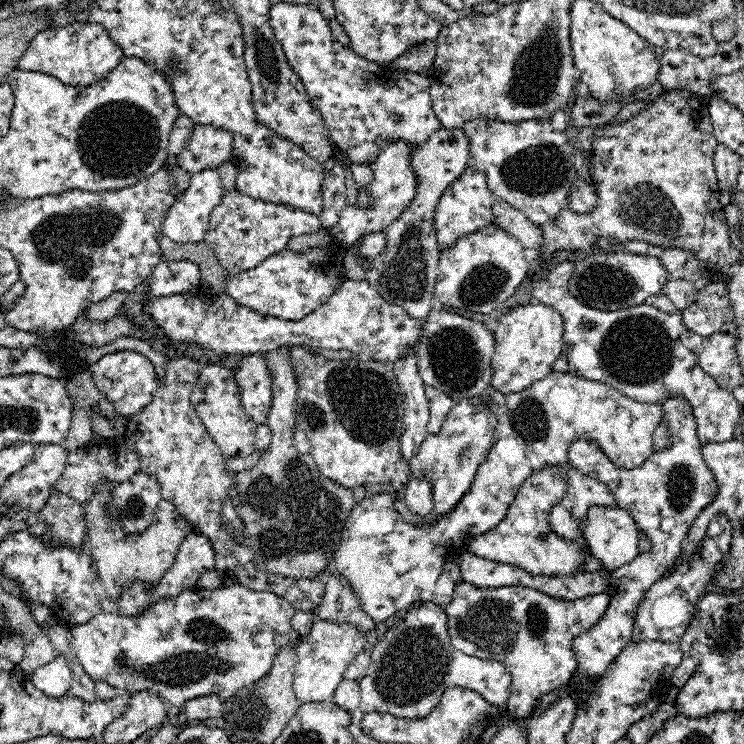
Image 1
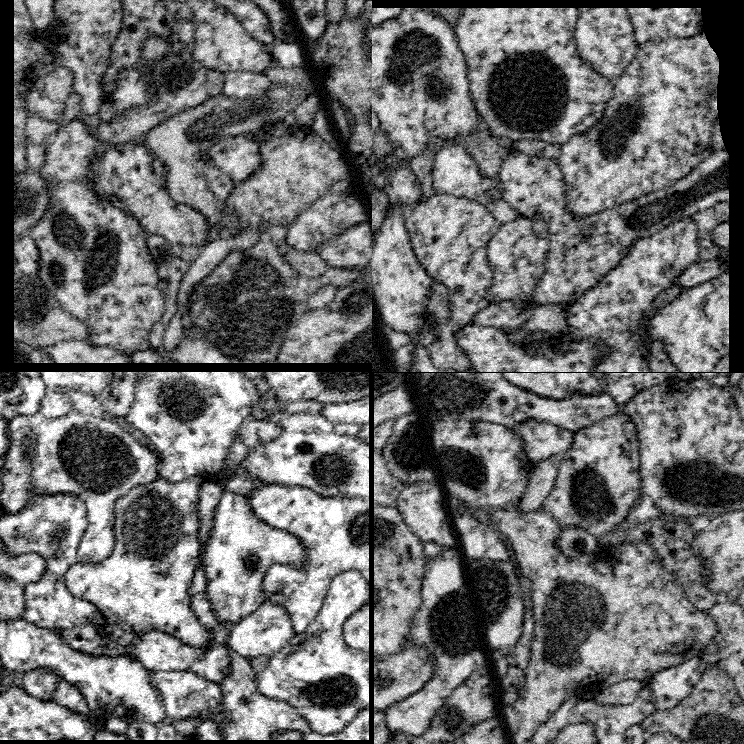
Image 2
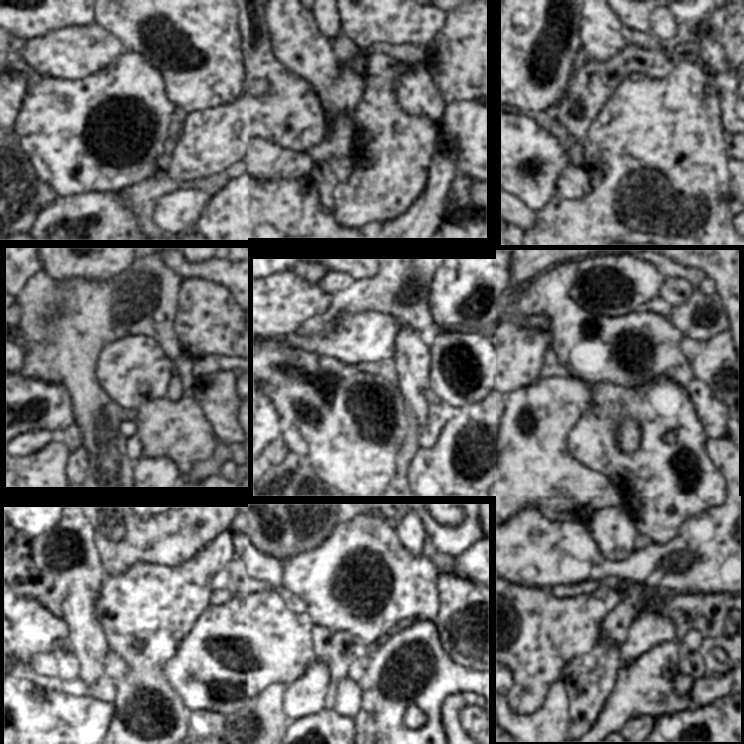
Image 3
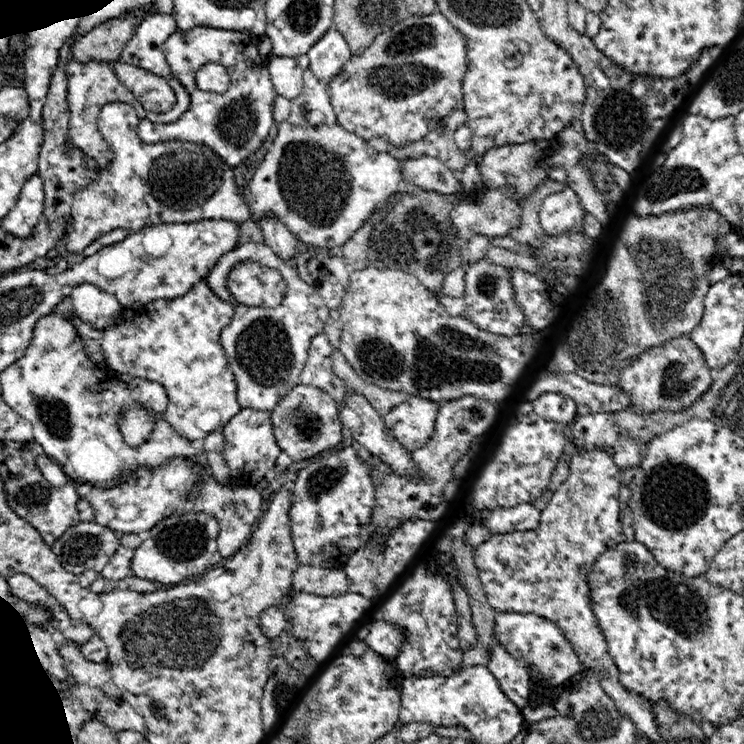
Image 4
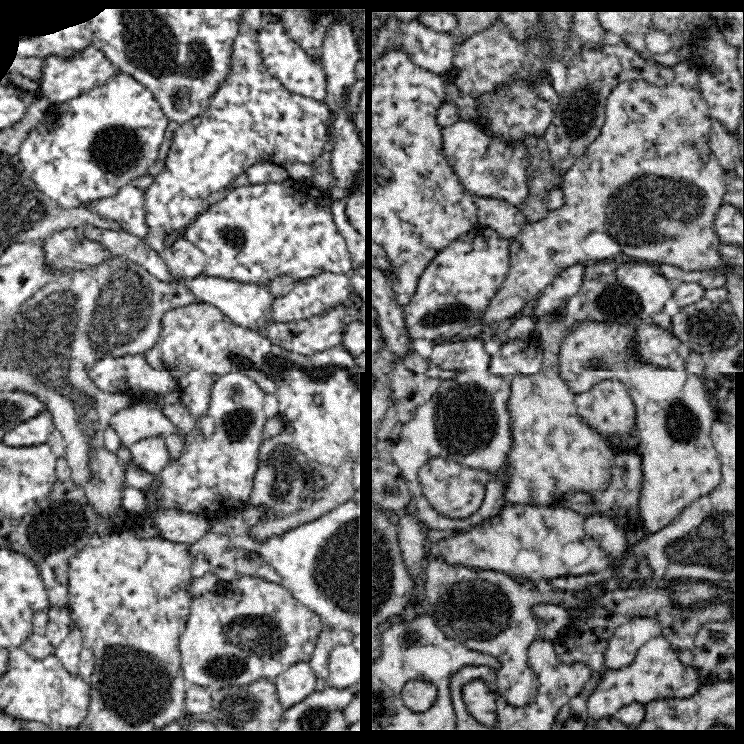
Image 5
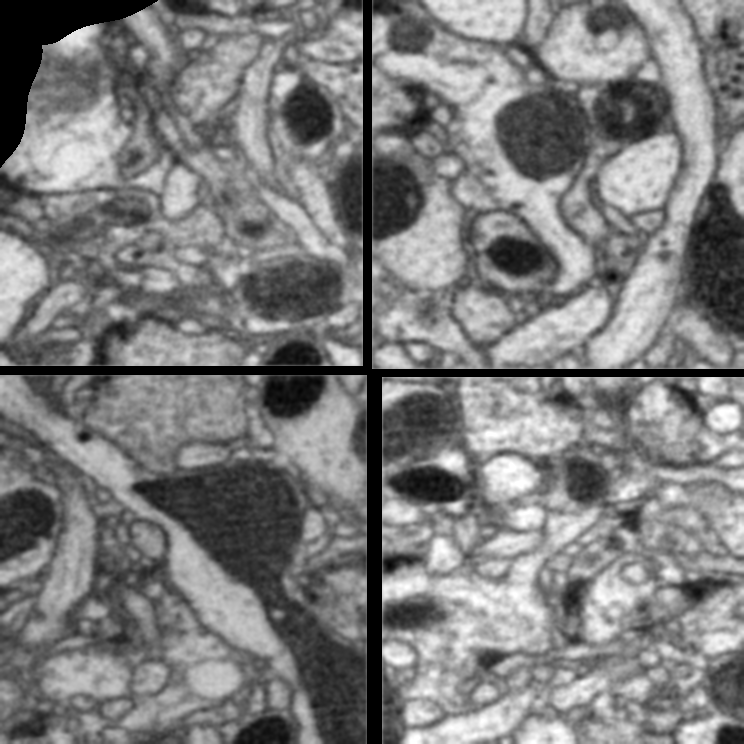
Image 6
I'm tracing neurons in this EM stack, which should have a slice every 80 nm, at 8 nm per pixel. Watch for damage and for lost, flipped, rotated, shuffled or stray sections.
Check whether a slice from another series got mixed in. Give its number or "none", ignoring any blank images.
6

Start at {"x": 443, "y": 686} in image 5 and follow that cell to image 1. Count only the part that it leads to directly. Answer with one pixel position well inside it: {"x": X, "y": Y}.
{"x": 411, "y": 666}

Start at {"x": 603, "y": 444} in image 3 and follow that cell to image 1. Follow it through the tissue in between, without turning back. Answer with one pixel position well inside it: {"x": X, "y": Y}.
{"x": 666, "y": 494}

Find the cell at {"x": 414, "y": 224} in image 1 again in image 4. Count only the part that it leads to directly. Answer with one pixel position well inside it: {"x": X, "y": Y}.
{"x": 400, "y": 498}

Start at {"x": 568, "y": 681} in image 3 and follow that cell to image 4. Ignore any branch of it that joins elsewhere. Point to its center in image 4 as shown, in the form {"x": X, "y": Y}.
{"x": 62, "y": 167}

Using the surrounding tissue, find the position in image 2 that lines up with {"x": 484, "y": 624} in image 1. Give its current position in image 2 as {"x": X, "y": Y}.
{"x": 151, "y": 521}

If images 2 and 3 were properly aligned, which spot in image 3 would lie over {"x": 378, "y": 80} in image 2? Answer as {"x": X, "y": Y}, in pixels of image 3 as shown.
{"x": 85, "y": 272}

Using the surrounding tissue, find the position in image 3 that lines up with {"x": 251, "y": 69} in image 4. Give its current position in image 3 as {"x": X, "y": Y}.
{"x": 379, "y": 712}

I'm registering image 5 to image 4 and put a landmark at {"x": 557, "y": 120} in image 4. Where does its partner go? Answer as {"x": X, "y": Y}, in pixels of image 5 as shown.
{"x": 110, "y": 546}

